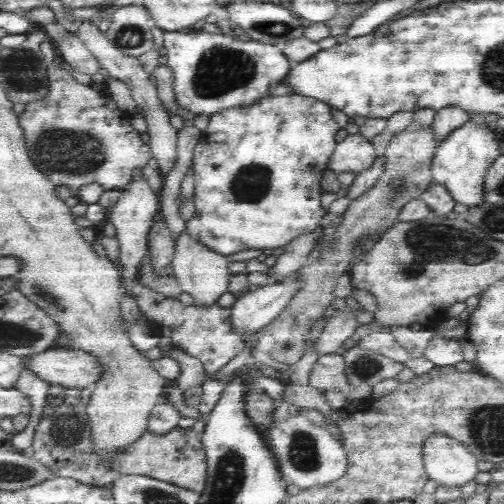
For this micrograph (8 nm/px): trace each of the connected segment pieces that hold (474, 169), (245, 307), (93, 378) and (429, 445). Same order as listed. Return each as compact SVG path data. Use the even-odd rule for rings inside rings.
M467 122L454 132L447 134L440 144L437 144L431 166L433 183L445 185L452 193L454 200L458 204L464 204L469 210L482 206L485 203L482 188L483 181L486 180L486 170L490 168L491 162L500 156L498 150L500 148L494 138L494 132L490 132L486 126Z
M294 277L281 280L280 282L269 282L261 287L247 289L243 294L236 298L231 306L231 327L234 334L245 339L244 336L259 332L264 325L270 324L272 320L287 306L287 302L294 296L299 282Z
M50 348L30 355L23 361L23 368L47 383L80 390L92 389L101 373L98 359L78 348Z
M435 431L422 444L424 472L439 486L462 489L479 474L478 460L461 443Z

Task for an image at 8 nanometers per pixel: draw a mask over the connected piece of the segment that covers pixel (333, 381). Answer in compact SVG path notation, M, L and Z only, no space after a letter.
M337 353L321 355L311 372L312 385L323 393L348 384L344 371L344 357Z

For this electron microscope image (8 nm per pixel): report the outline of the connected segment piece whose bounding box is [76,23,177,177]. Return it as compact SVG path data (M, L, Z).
M94 23L80 25L76 34L80 41L84 41L84 47L88 47L88 51L92 53L101 68L108 70L110 77L124 81L130 86L135 103L139 109L142 109L146 117L151 154L155 158L155 162L158 163L159 173L165 177L176 160L177 130L170 124L171 116L163 108L162 101L158 98L156 82L152 83L148 79L149 74L142 68L142 62L138 61L138 58L127 56L119 51L107 40L107 34L100 31L99 26Z

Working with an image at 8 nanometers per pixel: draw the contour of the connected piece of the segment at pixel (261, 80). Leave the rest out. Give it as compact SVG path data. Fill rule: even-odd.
M216 30L193 33L164 31L166 55L163 63L172 69L177 106L196 115L212 117L236 107L250 107L268 96L268 88L288 82L292 67L286 56L272 44L256 40L234 40L230 36L212 34Z

